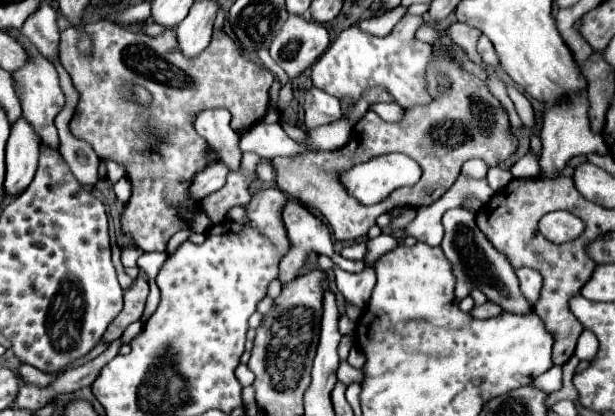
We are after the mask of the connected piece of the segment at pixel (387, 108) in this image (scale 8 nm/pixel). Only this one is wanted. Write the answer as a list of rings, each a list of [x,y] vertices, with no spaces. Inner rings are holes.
[[[376,103],[370,107],[372,111],[376,111],[384,121],[400,121],[402,115],[404,115],[404,109],[396,103]]]

